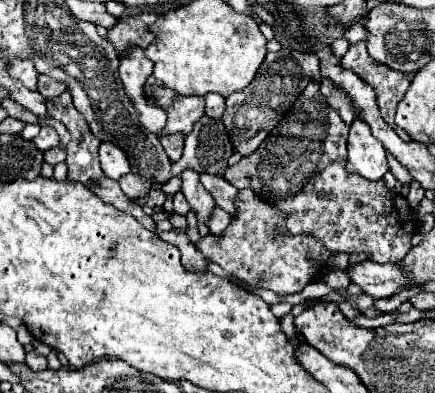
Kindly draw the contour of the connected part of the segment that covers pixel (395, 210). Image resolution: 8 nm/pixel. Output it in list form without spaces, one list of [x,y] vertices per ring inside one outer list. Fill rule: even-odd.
[[[309,82],[303,94],[295,100],[291,110],[283,116],[283,122],[263,140],[263,146],[255,154],[243,156],[239,164],[225,170],[225,180],[237,190],[251,188],[267,202],[275,204],[279,210],[287,212],[287,228],[291,234],[313,234],[331,252],[367,252],[373,262],[395,264],[405,258],[411,248],[411,236],[417,232],[417,222],[407,200],[391,192],[383,180],[367,180],[345,168],[349,126],[339,118],[339,114],[327,104],[325,96],[319,92],[319,82]]]

